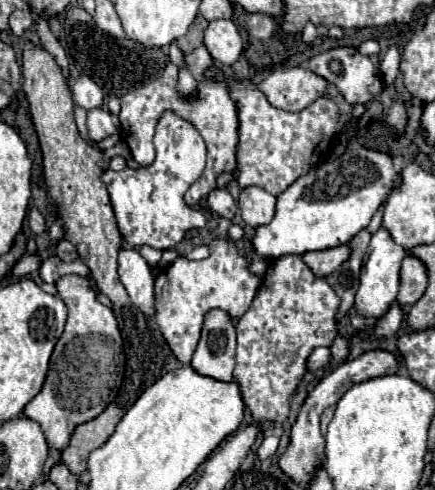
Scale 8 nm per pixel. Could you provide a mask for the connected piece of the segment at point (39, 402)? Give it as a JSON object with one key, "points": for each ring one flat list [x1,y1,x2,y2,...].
{"points":[[69,274,57,280,57,292,69,310,65,332,59,338,47,380,41,392,25,406,23,414,41,424,51,448,65,450,73,430,99,416,111,402,111,384,119,362,123,362,123,340,113,310,99,304,91,282,83,276]]}

